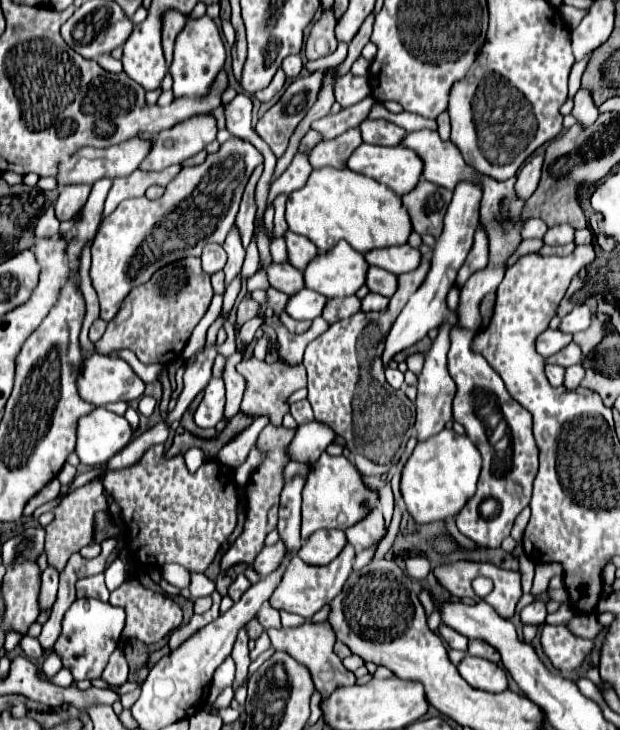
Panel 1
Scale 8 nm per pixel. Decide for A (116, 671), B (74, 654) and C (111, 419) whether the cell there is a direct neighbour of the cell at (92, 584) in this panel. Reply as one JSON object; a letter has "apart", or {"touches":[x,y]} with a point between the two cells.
{"A":"apart","B":{"touches":[95,599]},"C":"apart"}

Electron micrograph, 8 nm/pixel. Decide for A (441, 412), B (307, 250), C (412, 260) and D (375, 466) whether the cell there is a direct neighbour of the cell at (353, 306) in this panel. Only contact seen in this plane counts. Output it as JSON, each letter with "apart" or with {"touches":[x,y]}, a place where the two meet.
{"A":"apart","B":"apart","C":"apart","D":{"touches":[345,318]}}

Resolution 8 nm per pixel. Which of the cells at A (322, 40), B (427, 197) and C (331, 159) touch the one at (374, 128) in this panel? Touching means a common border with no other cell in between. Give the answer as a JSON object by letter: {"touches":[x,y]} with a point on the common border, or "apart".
{"A":"apart","B":"apart","C":{"touches":[360,135]}}

